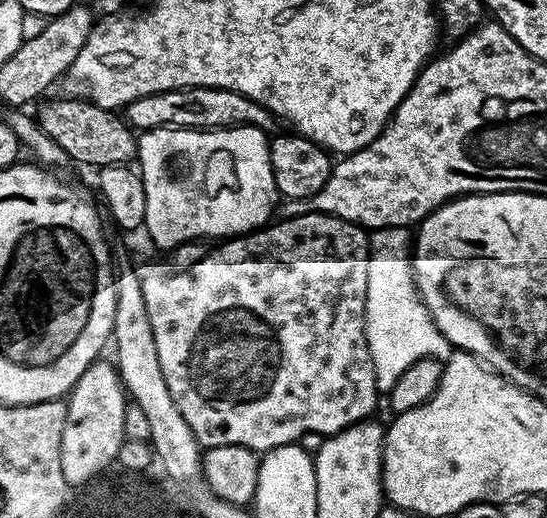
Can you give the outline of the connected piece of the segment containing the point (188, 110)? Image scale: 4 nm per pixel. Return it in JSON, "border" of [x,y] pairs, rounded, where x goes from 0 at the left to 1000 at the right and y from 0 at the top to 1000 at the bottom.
{"border":[[[338,168],[276,181],[239,197],[229,210],[229,226],[234,239],[254,253],[283,245],[338,245],[366,253],[402,253],[413,245],[475,245],[488,257],[506,237],[503,224],[470,203],[470,195],[431,176],[395,168]]]}

